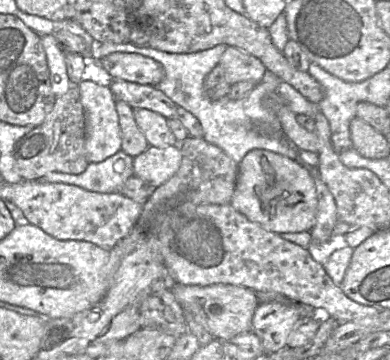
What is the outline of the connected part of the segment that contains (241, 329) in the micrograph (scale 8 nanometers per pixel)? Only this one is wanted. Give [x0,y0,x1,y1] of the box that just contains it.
[171,283,259,341]

